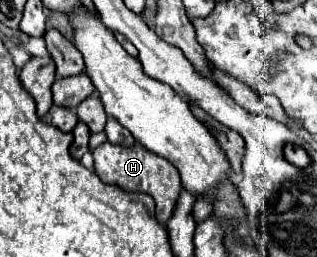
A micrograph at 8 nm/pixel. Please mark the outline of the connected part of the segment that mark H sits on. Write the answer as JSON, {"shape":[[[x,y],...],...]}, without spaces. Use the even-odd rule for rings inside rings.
{"shape":[[[108,141],[102,143],[100,147],[96,147],[92,151],[92,157],[94,157],[94,169],[104,183],[112,183],[112,185],[120,185],[122,189],[142,191],[142,193],[152,195],[156,201],[158,221],[164,225],[170,219],[178,193],[180,193],[180,175],[170,161],[166,161],[164,157],[160,157],[156,153],[150,153],[140,143],[136,143],[132,147],[124,147],[124,145],[114,145]]]}

